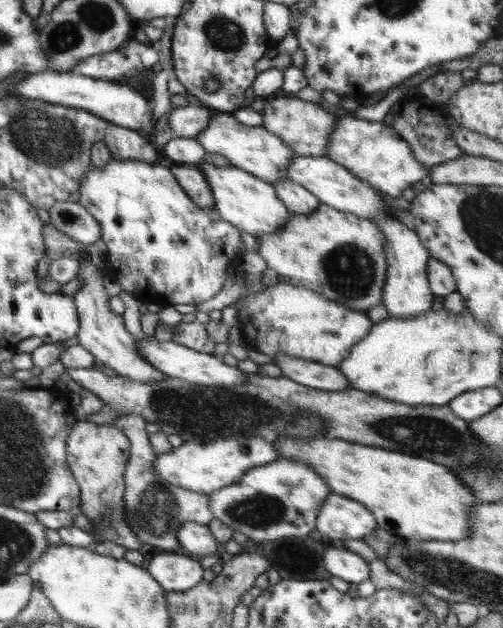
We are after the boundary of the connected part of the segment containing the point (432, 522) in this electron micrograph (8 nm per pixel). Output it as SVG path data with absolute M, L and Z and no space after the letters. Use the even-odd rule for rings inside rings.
M278 437L273 442L273 446L277 448L278 459L297 459L309 463L309 466L325 479L333 494L339 494L362 503L374 514L378 529L397 533L398 537L422 541L468 539L472 533L470 511L474 511L474 507L483 503L476 498L473 491L470 491L471 487L457 478L454 471L429 459L328 437L316 438L309 442Z

